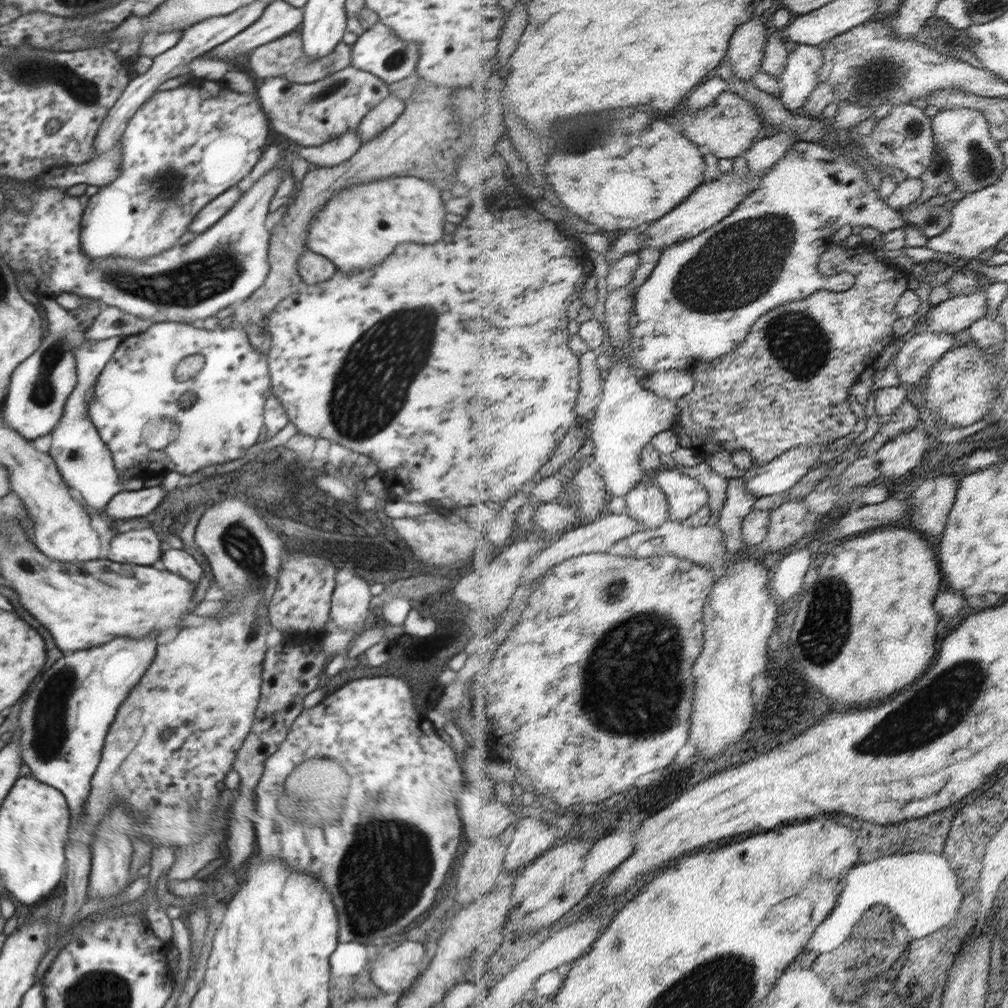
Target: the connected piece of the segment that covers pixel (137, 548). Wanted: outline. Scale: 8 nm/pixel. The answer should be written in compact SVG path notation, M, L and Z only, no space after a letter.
M152 528L128 530L114 536L108 552L108 560L135 565L150 566L161 560L160 539Z

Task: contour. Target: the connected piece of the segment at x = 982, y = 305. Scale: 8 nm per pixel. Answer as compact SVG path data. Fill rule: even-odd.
M984 289L968 295L954 295L928 312L927 330L937 334L958 334L967 330L975 320L983 317L988 304Z

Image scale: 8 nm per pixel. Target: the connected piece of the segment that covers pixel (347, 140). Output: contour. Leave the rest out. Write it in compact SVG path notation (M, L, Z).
M346 131L321 147L313 147L304 151L308 162L319 167L332 167L347 161L362 145L362 137L356 131Z

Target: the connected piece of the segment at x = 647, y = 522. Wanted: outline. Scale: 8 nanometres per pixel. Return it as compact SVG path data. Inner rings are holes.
M642 480L638 487L626 496L627 506L632 516L640 519L644 528L664 524L670 516L668 494L658 480Z

